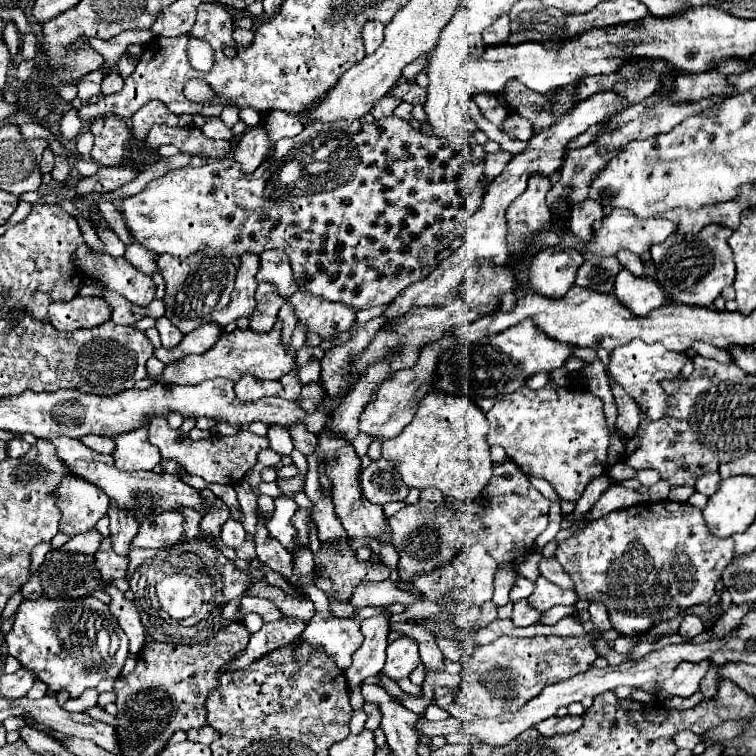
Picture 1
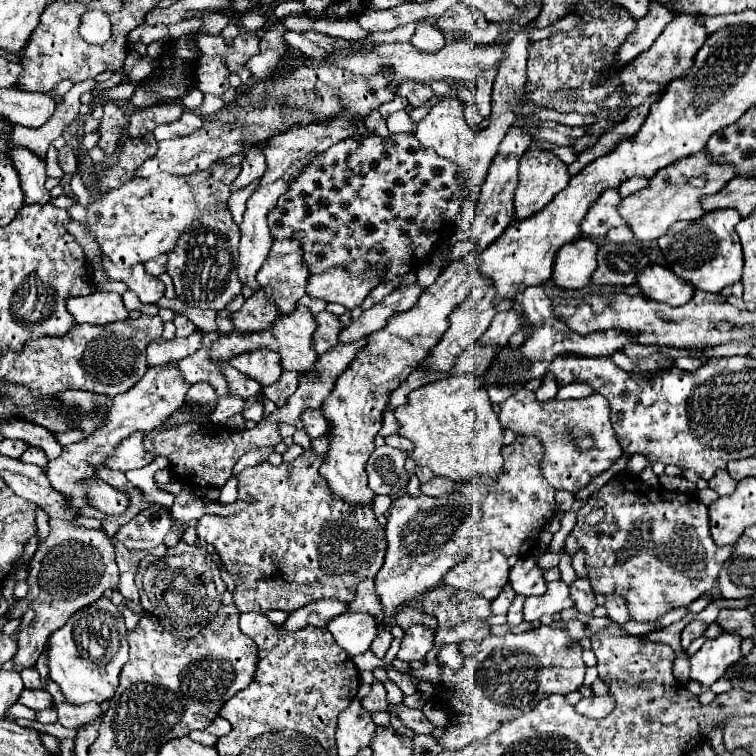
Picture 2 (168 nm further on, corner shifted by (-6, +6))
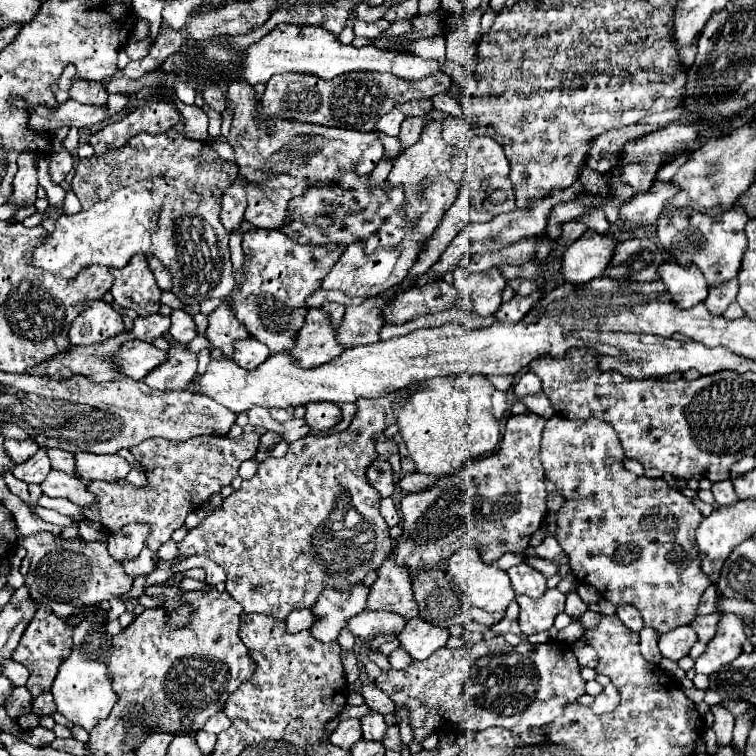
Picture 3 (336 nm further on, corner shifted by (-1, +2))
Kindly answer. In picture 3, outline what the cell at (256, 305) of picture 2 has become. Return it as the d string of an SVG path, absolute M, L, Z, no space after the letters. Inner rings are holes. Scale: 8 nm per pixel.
M222 301L222 305L212 311L212 315L208 317L206 335L212 347L218 347L228 359L234 355L234 341L250 337L248 329L244 329L244 325L234 317L230 301Z

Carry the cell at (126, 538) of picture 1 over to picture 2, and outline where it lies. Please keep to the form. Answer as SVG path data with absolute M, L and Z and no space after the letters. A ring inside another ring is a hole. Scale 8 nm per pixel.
M85 479L85 499L91 507L103 511L105 515L121 515L129 507L129 499L123 491L113 489L101 479Z

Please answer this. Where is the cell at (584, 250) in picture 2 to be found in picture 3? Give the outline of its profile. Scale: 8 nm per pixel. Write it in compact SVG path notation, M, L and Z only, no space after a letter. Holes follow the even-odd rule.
M588 229L578 241L568 245L562 257L562 277L570 285L584 285L600 277L612 257L616 241Z

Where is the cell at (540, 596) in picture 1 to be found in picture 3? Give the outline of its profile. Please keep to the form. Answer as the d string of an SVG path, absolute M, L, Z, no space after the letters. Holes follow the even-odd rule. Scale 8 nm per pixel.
M548 589L542 597L532 599L526 595L518 595L516 603L520 605L520 629L526 635L546 631L554 625L554 617L564 611L566 595L558 589Z

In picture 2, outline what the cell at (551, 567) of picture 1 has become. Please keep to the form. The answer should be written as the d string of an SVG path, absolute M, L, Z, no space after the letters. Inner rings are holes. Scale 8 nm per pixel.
M577 579L575 583L571 583L571 599L575 603L573 607L583 615L591 615L593 609L597 607L595 593L593 593L587 579Z

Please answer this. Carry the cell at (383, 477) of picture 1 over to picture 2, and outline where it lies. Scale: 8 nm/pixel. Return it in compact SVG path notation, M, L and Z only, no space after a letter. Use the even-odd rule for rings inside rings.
M375 447L365 465L369 477L369 489L375 495L399 495L407 483L409 475L405 471L405 453L393 447Z

